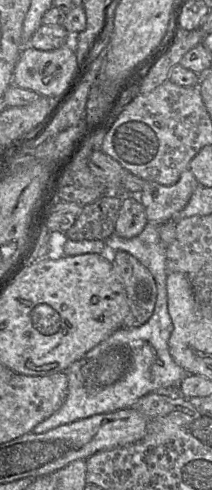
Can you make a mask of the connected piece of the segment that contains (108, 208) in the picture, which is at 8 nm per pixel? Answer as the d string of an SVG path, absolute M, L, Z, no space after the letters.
M102 196L83 207L73 226L65 233L69 240L105 241L115 233L122 198Z

